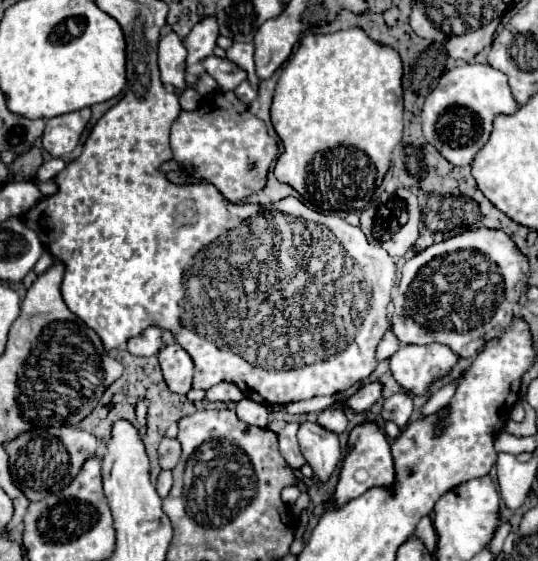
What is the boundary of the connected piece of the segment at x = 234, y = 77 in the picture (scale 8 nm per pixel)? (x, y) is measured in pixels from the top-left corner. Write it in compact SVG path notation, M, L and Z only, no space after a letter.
M215 55L207 57L203 61L203 67L217 81L221 91L233 91L241 81L247 79L247 73L241 71L235 63L231 63L229 59L219 59Z

